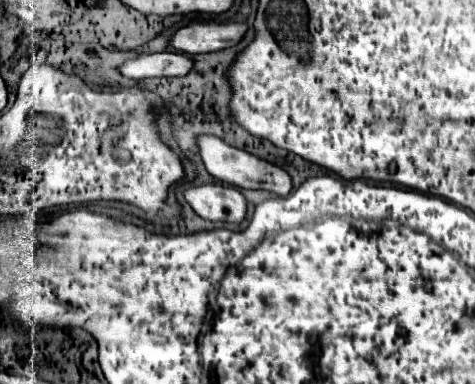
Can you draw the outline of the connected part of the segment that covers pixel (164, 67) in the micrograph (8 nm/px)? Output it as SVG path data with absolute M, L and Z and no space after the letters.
M160 52L160 54L142 54L126 60L118 66L118 72L132 80L156 78L156 76L184 76L192 68L192 60L180 52Z

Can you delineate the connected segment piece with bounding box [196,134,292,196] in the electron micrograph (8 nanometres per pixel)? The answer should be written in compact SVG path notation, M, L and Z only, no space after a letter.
M212 134L196 136L196 146L200 150L200 158L202 158L206 170L220 182L226 182L226 184L238 186L238 188L270 190L270 192L276 192L278 196L286 196L292 190L290 176L282 168L278 168L278 166L274 166L274 164L270 164L266 160L260 160L258 156L254 156L254 154L250 154L246 150L238 150L238 148L226 144L224 140L220 140L220 138L212 136Z

